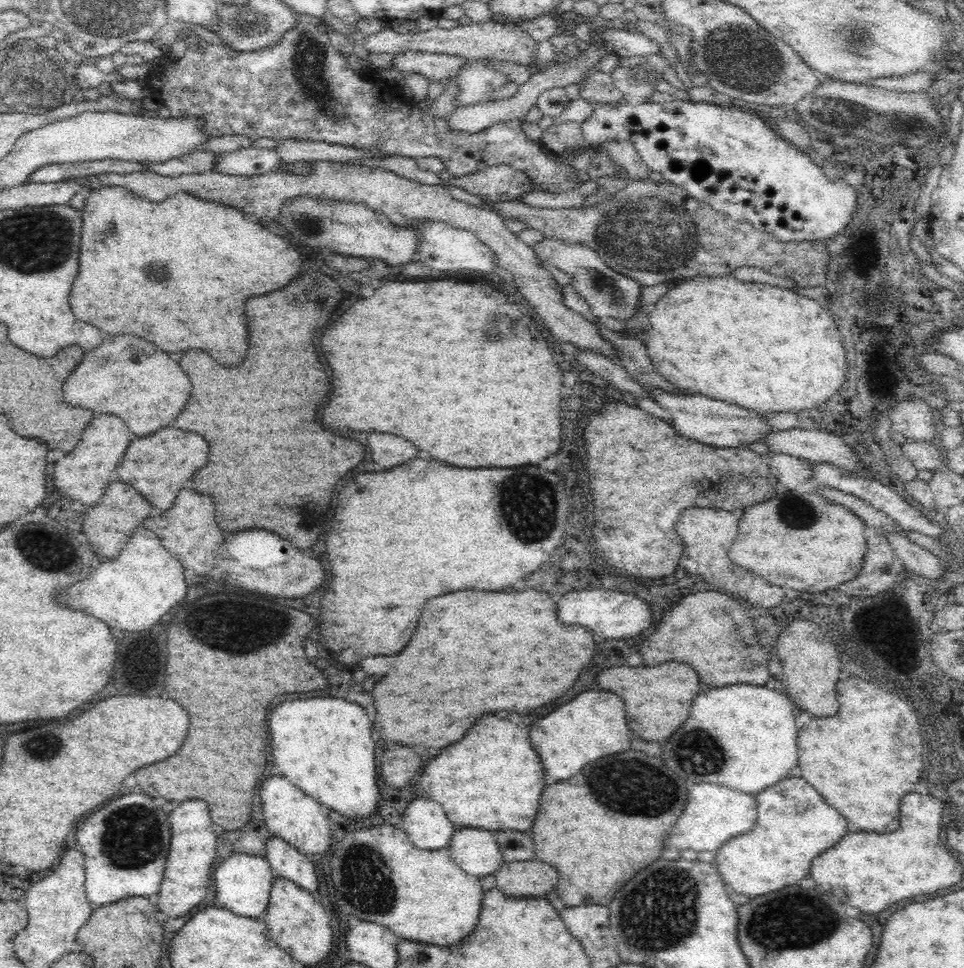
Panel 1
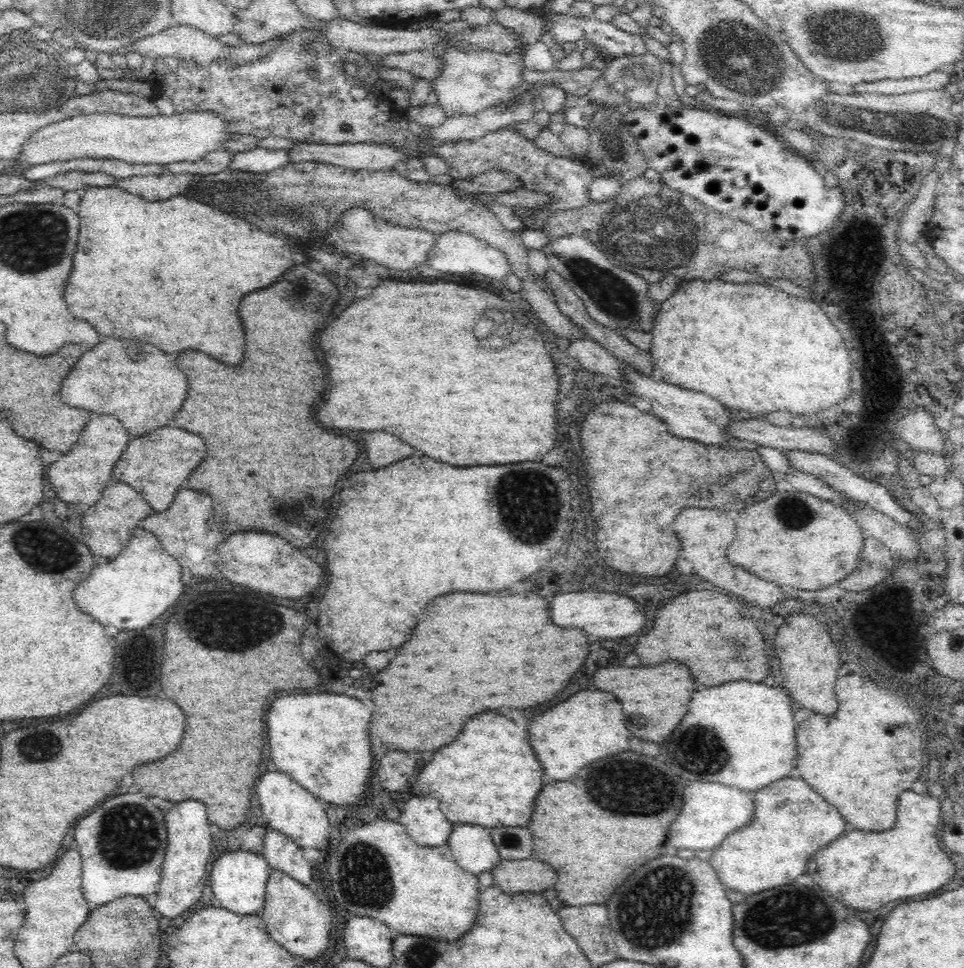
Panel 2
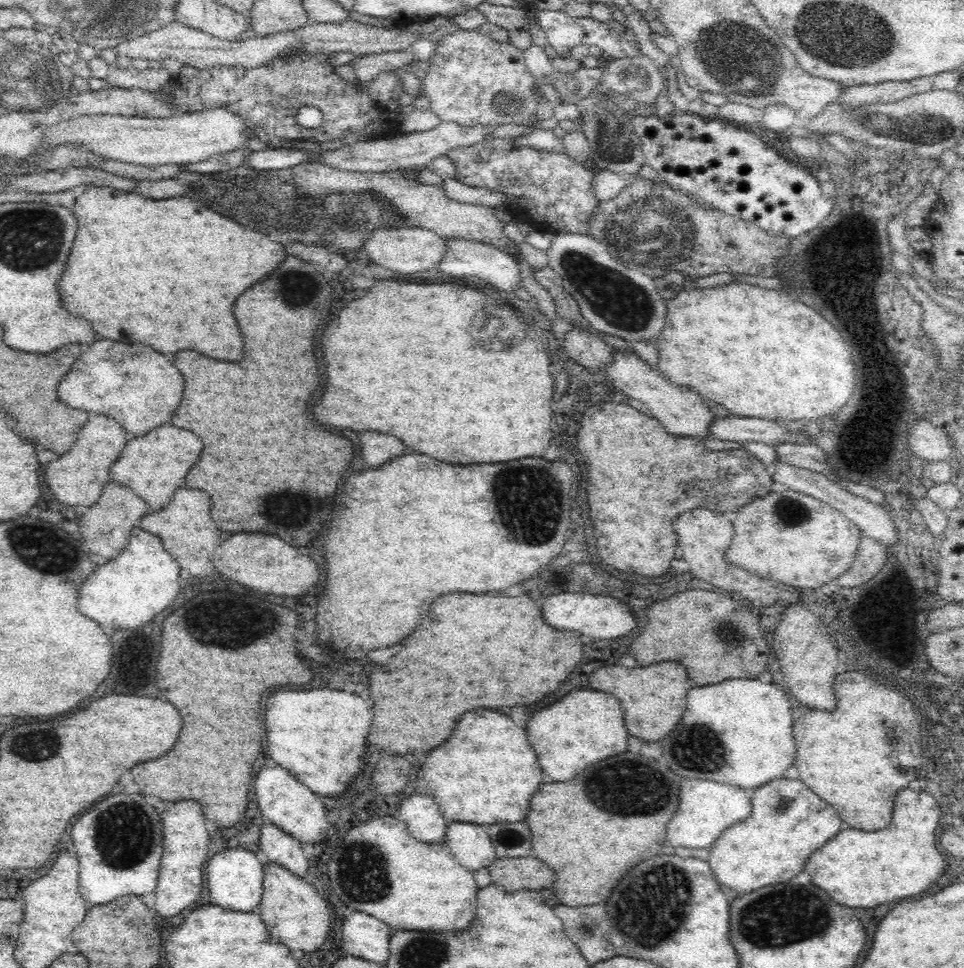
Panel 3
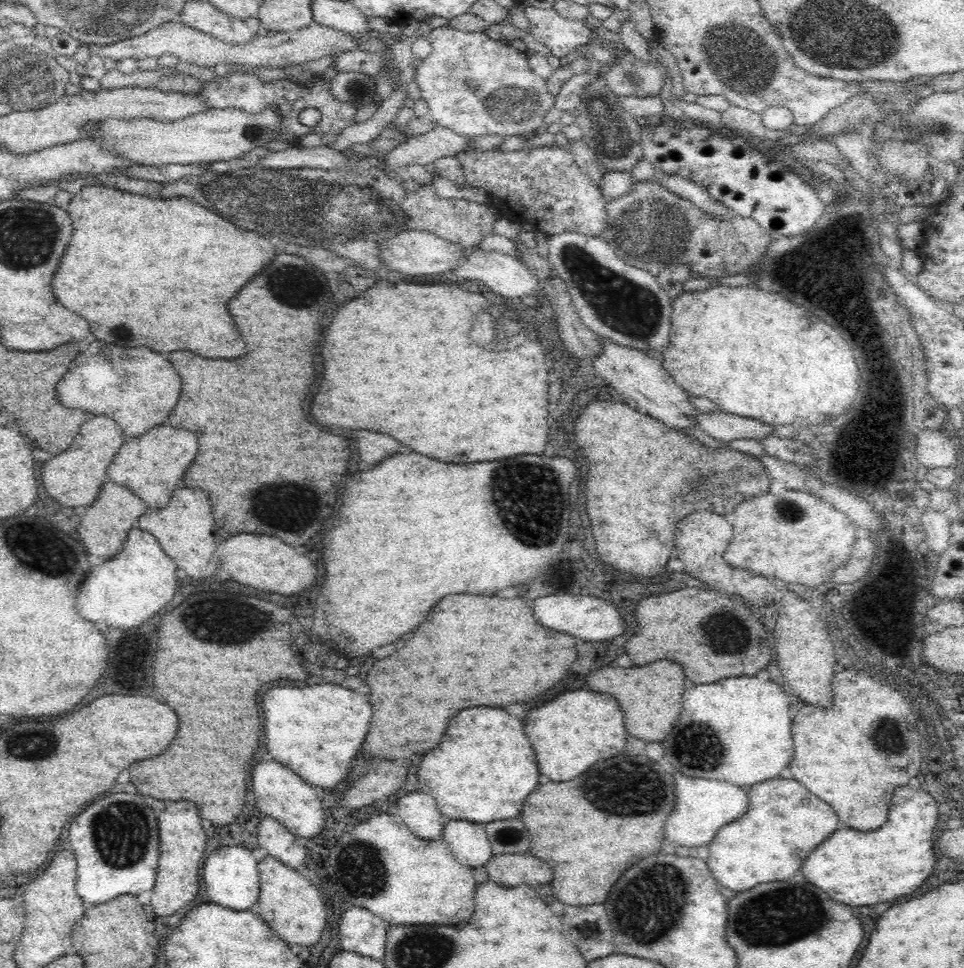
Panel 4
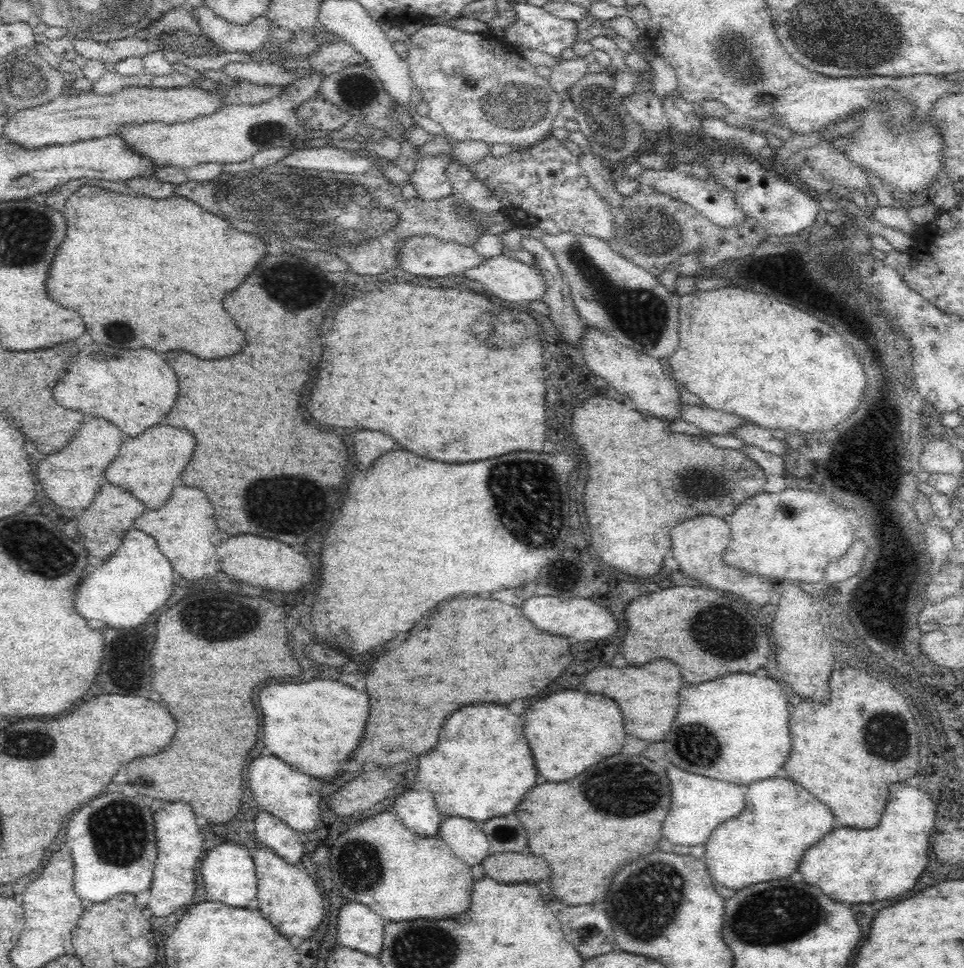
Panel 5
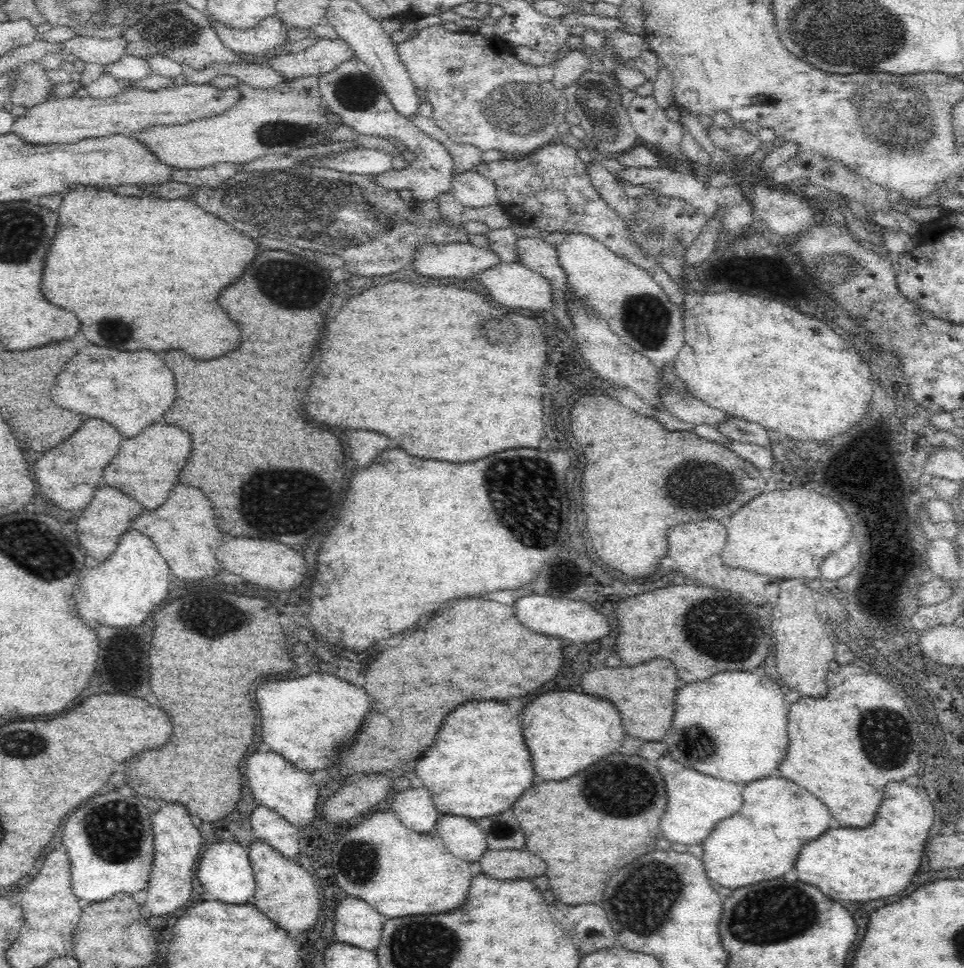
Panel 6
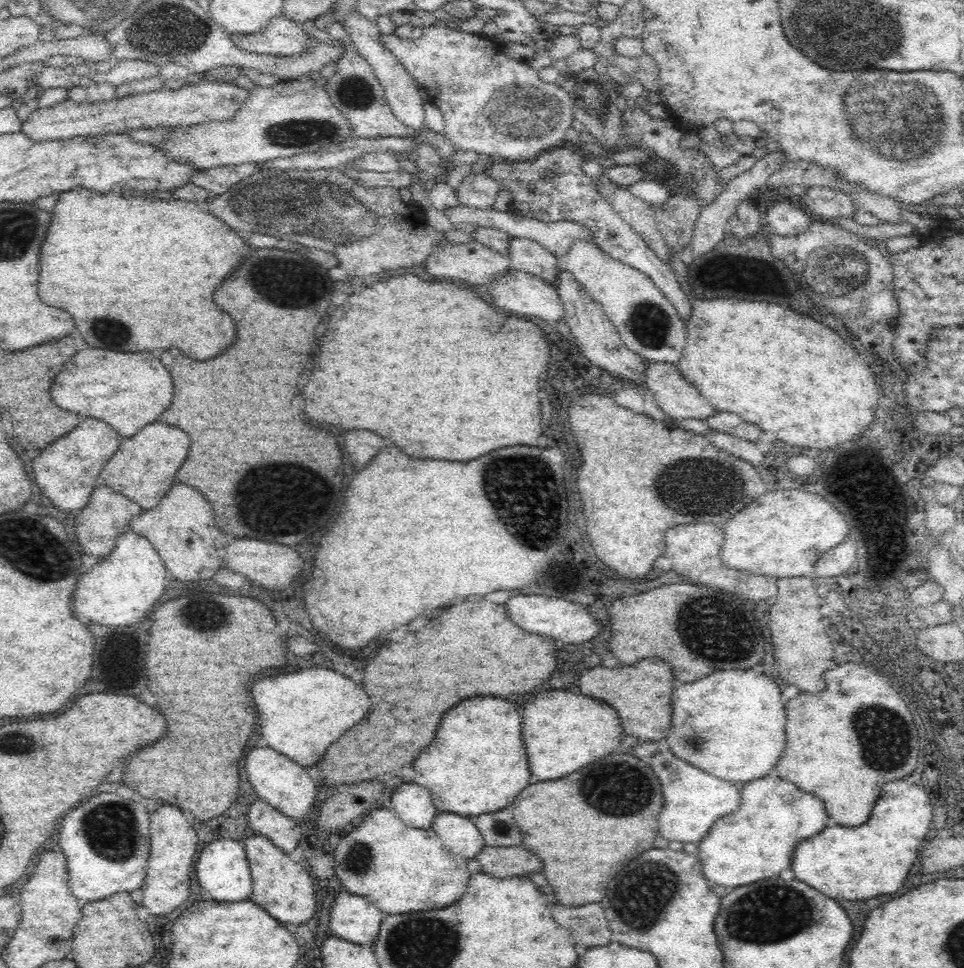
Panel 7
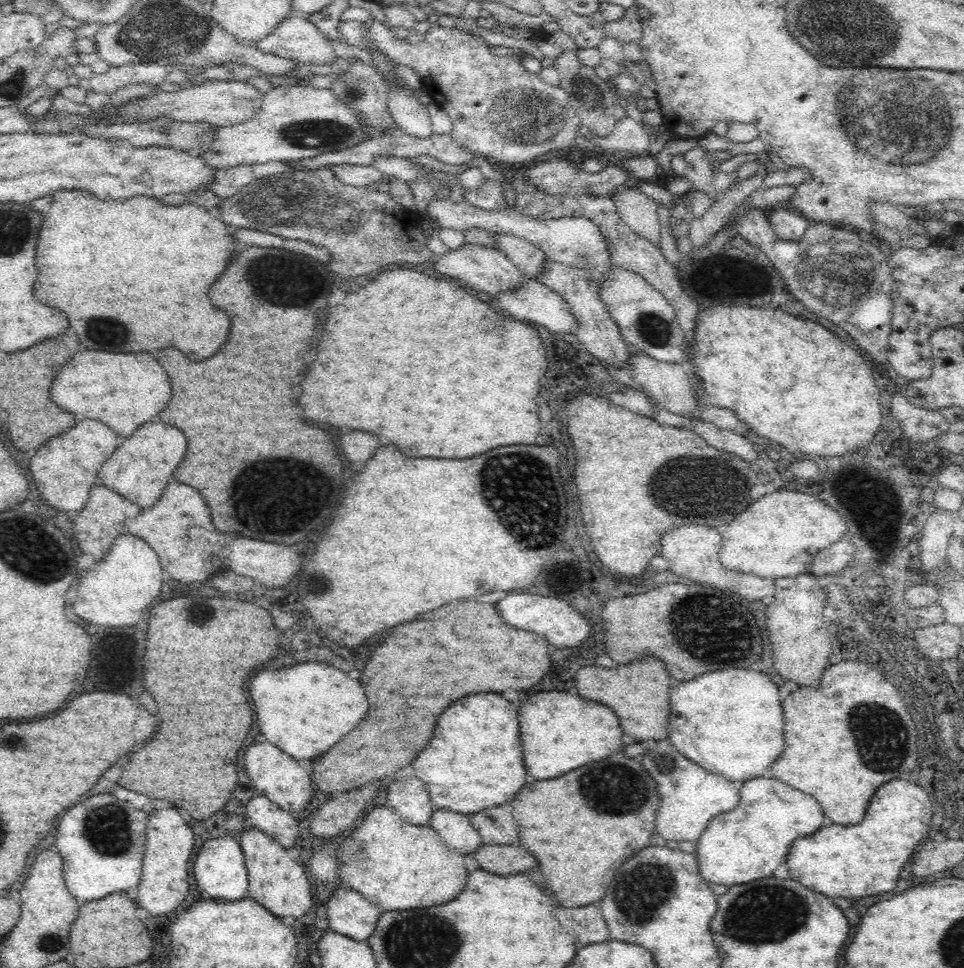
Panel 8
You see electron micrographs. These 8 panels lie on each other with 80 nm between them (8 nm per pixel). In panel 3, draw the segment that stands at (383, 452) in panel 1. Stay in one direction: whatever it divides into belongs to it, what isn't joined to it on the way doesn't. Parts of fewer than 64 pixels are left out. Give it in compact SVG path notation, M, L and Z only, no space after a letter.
M360 432L360 446L362 446L364 462L370 468L376 468L396 456L414 452L412 448L404 446L398 438L388 434L378 434L378 432Z

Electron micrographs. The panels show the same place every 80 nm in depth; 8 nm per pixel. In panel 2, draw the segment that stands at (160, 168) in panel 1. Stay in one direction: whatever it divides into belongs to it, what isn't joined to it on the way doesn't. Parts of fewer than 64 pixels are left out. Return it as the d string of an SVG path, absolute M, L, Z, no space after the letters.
M220 148L209 152L203 159L196 162L173 162L165 165L165 170L172 175L180 173L192 173L194 175L206 175L230 169L230 163L236 151Z

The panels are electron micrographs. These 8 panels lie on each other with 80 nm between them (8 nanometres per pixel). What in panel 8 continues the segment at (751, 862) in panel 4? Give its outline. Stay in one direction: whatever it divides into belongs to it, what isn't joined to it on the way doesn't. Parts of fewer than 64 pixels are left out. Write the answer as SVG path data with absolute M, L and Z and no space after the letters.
M756 777L738 786L740 804L710 820L706 832L696 841L694 852L700 874L708 882L726 886L772 876L772 872L786 862L790 844L800 836L816 832L825 816L812 796L794 790L776 778Z

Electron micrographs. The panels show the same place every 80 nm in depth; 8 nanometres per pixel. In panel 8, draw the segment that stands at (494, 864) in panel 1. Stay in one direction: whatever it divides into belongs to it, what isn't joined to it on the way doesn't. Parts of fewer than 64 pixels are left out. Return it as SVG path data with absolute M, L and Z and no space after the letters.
M435 809L429 824L442 837L446 846L458 853L473 853L483 843L469 817L459 812Z

